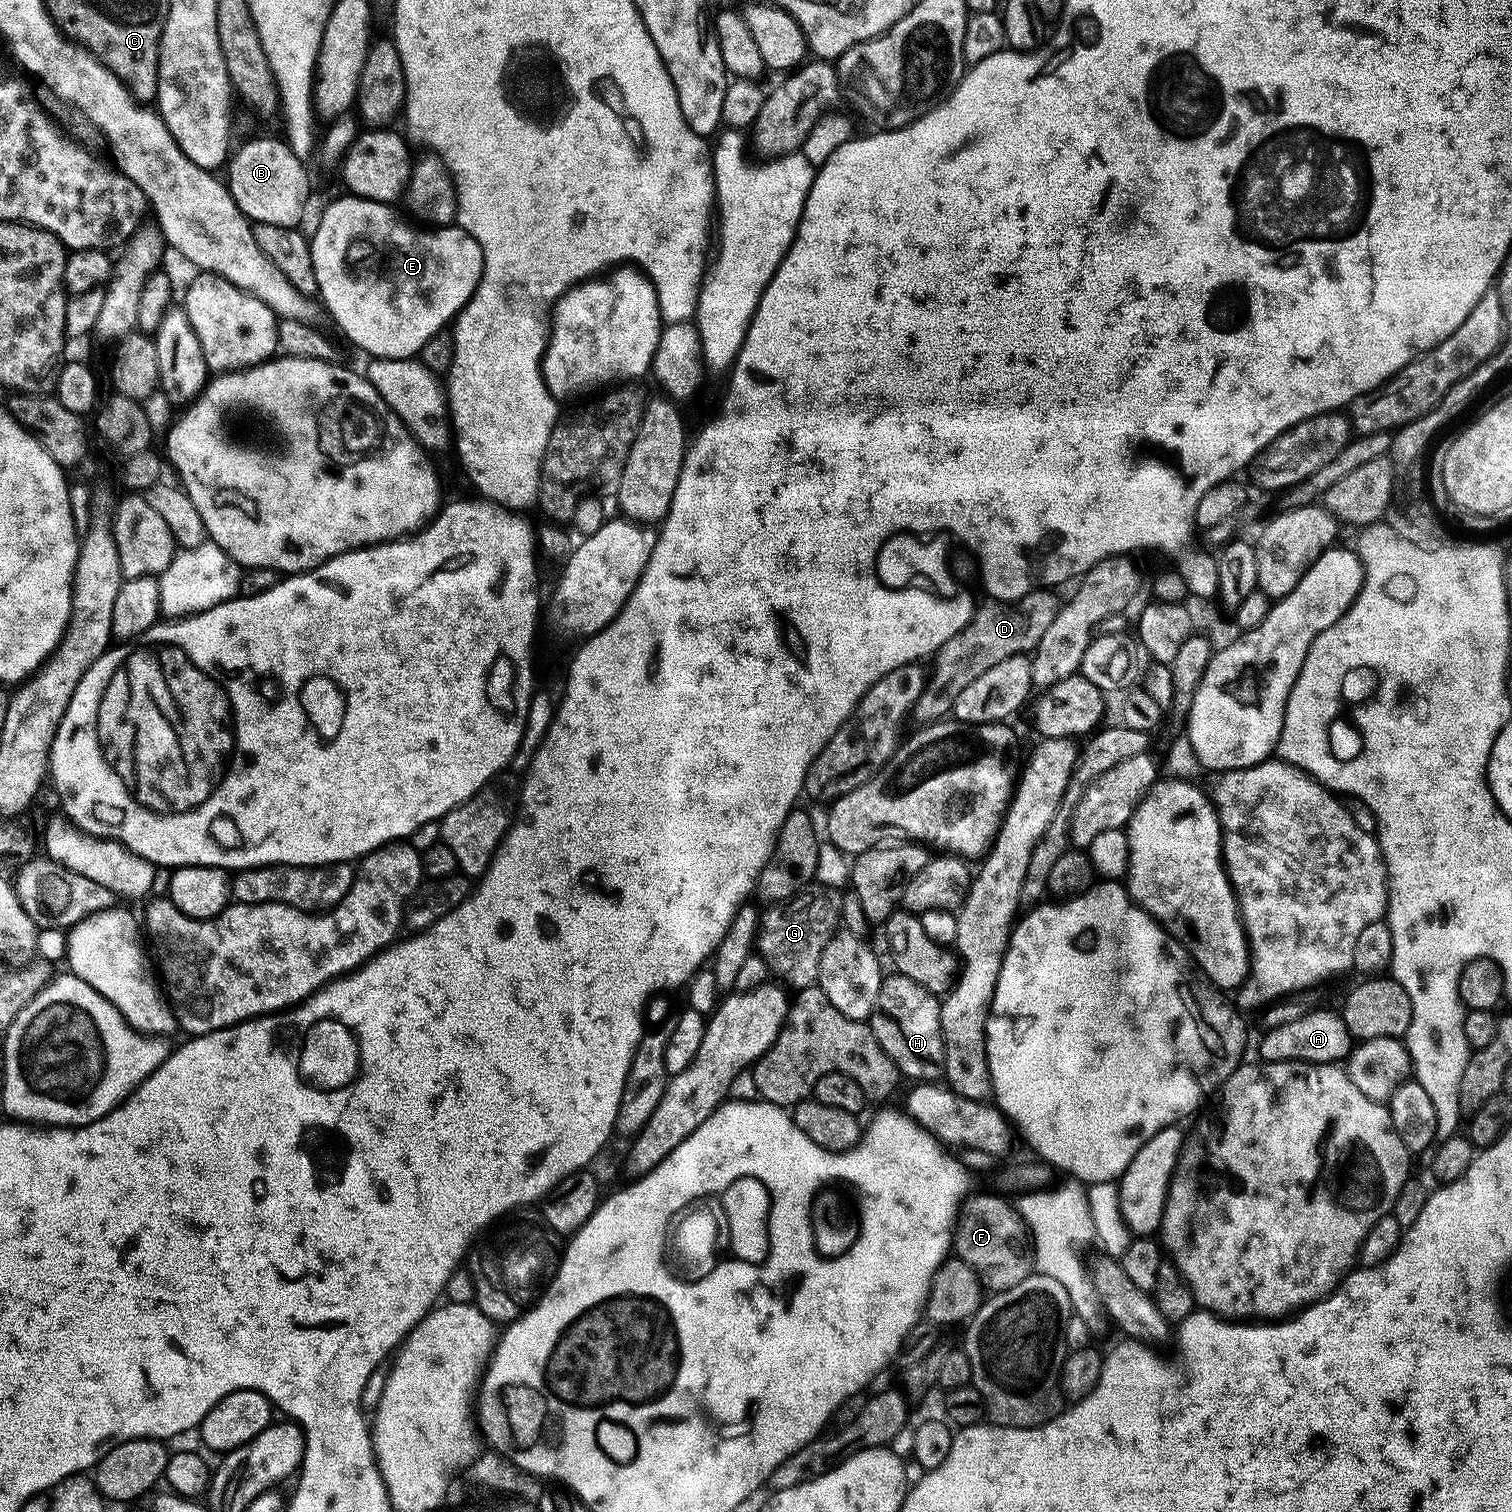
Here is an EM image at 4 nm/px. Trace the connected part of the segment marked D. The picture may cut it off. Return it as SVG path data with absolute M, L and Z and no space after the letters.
M1051 587L1033 588L1020 600L1011 602L987 602L975 609L972 621L961 632L954 634L954 638L940 647L938 659L942 662L940 673L931 677L925 692L920 696L919 707L924 708L924 720L935 722L943 720L952 711L952 702L956 695L974 678L986 674L998 662L1006 662L1006 658L1014 658L1035 652L1038 642L1042 642L1042 634L1054 623L1060 613L1061 597L1055 596Z

